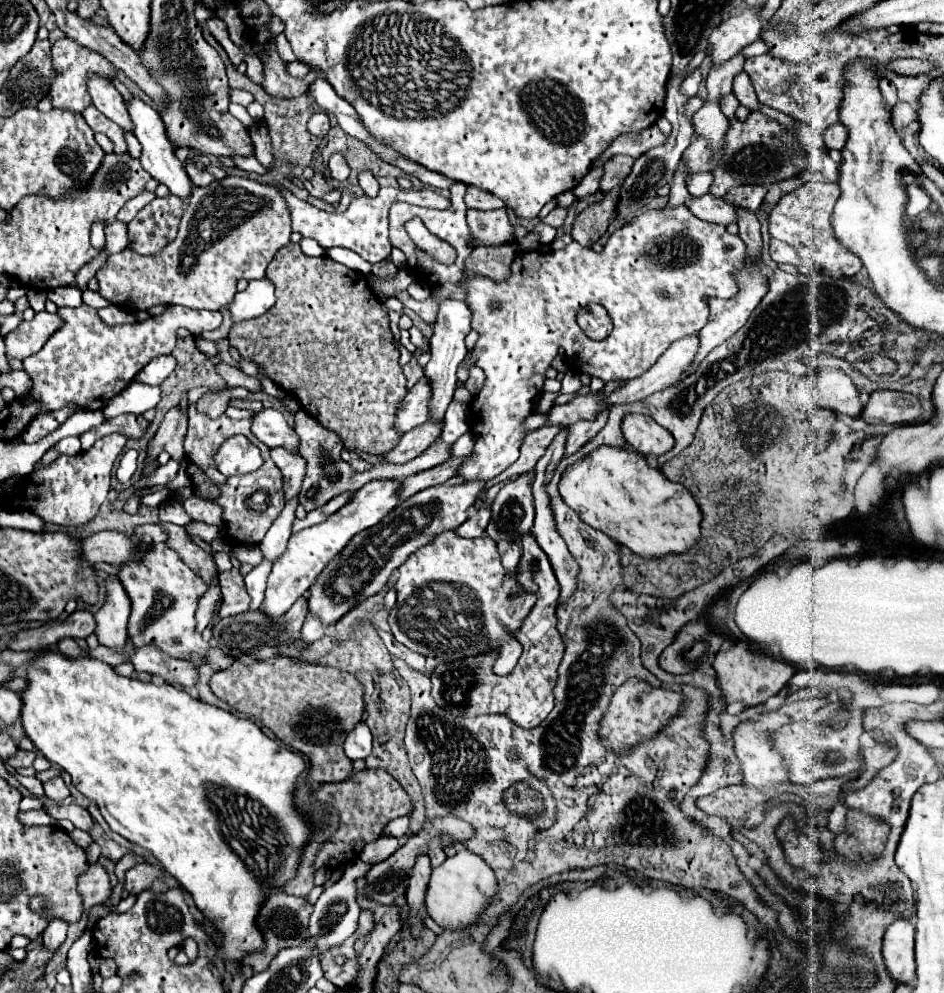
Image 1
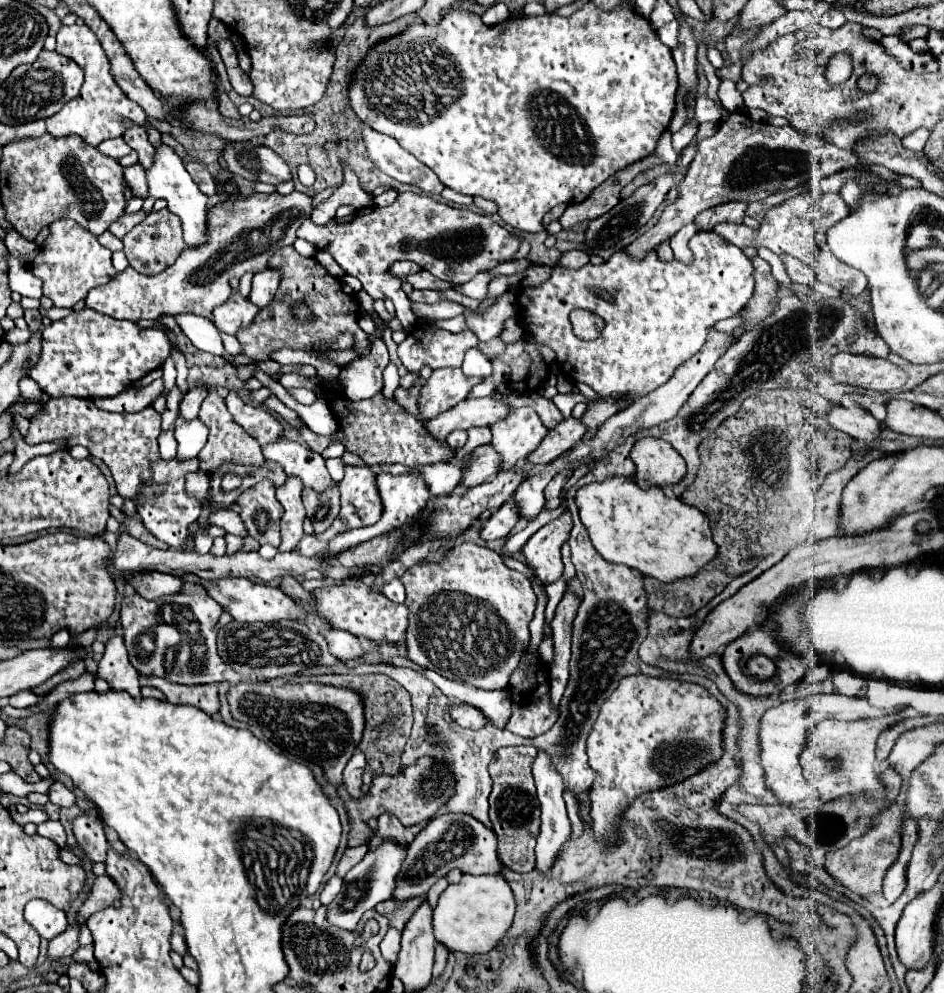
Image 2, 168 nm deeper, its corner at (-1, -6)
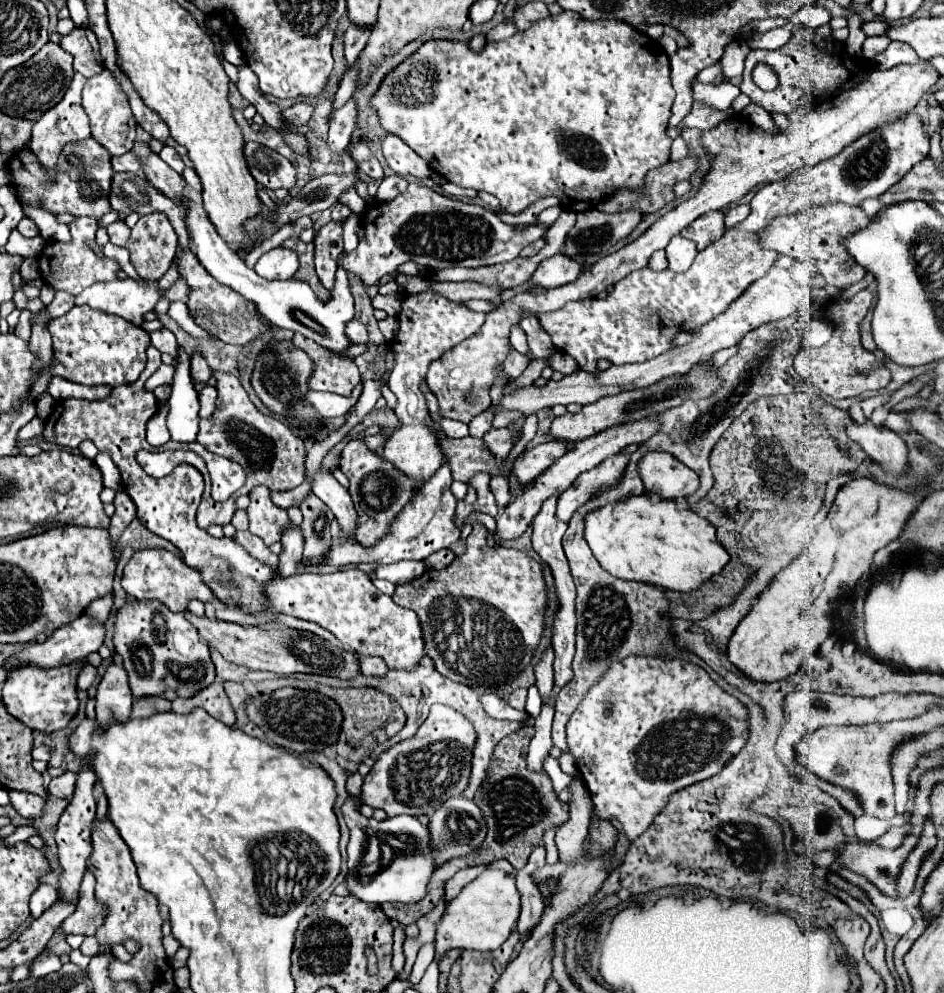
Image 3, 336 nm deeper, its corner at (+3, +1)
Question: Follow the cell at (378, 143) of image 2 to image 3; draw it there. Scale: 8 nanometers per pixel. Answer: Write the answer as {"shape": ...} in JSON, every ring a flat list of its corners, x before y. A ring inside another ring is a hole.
{"shape":[[397,135,385,137,383,155,397,175,413,175,417,179,429,177,429,167,425,167,425,161]]}

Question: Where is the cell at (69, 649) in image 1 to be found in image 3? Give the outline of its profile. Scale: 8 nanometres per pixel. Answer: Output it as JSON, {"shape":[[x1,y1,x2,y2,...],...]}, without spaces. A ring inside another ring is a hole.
{"shape":[[87,663,87,667,85,667,85,669,81,671,81,675,79,675,79,689,81,689,81,691,87,691,87,689,93,685,95,675,97,675,95,667,91,667,91,665]]}

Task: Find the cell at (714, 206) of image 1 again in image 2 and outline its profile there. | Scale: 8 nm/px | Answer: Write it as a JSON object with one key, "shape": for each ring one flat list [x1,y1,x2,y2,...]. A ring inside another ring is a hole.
{"shape":[[803,192,803,194,795,194,795,196,787,198,785,202,773,206,769,210,769,214,765,216,765,220,761,222,759,230,751,230,745,224,727,224,727,226,715,226,715,232,739,248,765,246,765,248,773,250,775,254,789,254,793,258,799,258,801,262,815,268,819,282,825,282,843,294,857,296,867,288,865,274,847,266,845,262,839,262,839,258,835,258,835,254,831,254,831,250,825,242,827,228,837,224,839,220,843,220,847,214,849,214,849,206,845,204,845,200,839,194,819,194,819,198,817,198,813,194]]}

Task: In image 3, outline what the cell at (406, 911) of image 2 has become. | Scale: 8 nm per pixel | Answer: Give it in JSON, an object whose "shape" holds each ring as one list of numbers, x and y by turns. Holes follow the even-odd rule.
{"shape":[[523,725,523,729,507,735,495,747,493,761,489,765,487,777,485,777,481,789,475,795,475,803,483,811,483,817,485,817,487,827,489,827,487,839,481,843,481,847,477,851,473,851,471,855,451,859,443,867,439,867,435,871,435,875,431,877,429,893,421,903,415,903,415,905,385,903,385,905,381,905,383,913,389,919,397,919,403,925,415,923,419,917,429,913,439,903,439,899,445,895,445,883,459,869,473,867,473,865,487,865,487,863,493,863,493,861,499,861,499,859,511,859,511,865,515,869,523,869,529,855,531,855,533,845,535,847,543,845,543,833,549,827,563,825,569,819,569,805,565,805,557,799,557,795,553,791,553,785,551,785,551,779,545,773,531,771,525,763,527,745,529,745,533,735,535,735,535,729,531,725]]}

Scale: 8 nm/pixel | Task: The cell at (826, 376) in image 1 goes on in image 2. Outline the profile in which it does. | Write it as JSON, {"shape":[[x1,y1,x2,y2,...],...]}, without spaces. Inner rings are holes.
{"shape":[[841,404,833,406,827,414,827,422,837,430,847,432,851,438,865,442,867,446,875,446,879,440,879,420,861,406,845,408]]}

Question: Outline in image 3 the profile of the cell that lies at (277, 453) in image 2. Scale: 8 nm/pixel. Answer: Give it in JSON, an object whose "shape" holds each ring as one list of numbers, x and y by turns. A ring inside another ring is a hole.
{"shape":[[317,471,313,477,313,493,333,511,333,515,341,527,339,539,355,541,353,531,357,527,357,511,353,507,349,491,343,489,331,473]]}

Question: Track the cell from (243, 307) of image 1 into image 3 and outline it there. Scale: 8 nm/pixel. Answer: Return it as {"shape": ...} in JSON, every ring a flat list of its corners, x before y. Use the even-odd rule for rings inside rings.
{"shape":[[277,247,265,253,255,265,255,271,265,279,293,279,297,269,299,269,299,259,295,251,285,247]]}

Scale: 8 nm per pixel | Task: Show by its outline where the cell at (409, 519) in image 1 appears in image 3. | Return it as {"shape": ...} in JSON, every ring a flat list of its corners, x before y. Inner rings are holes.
{"shape":[[549,441,543,445,537,445,529,451,525,451,523,457,515,461,515,473,521,483,527,483,535,477,539,477,555,459,563,457,569,451,569,443,559,443,559,441]]}

